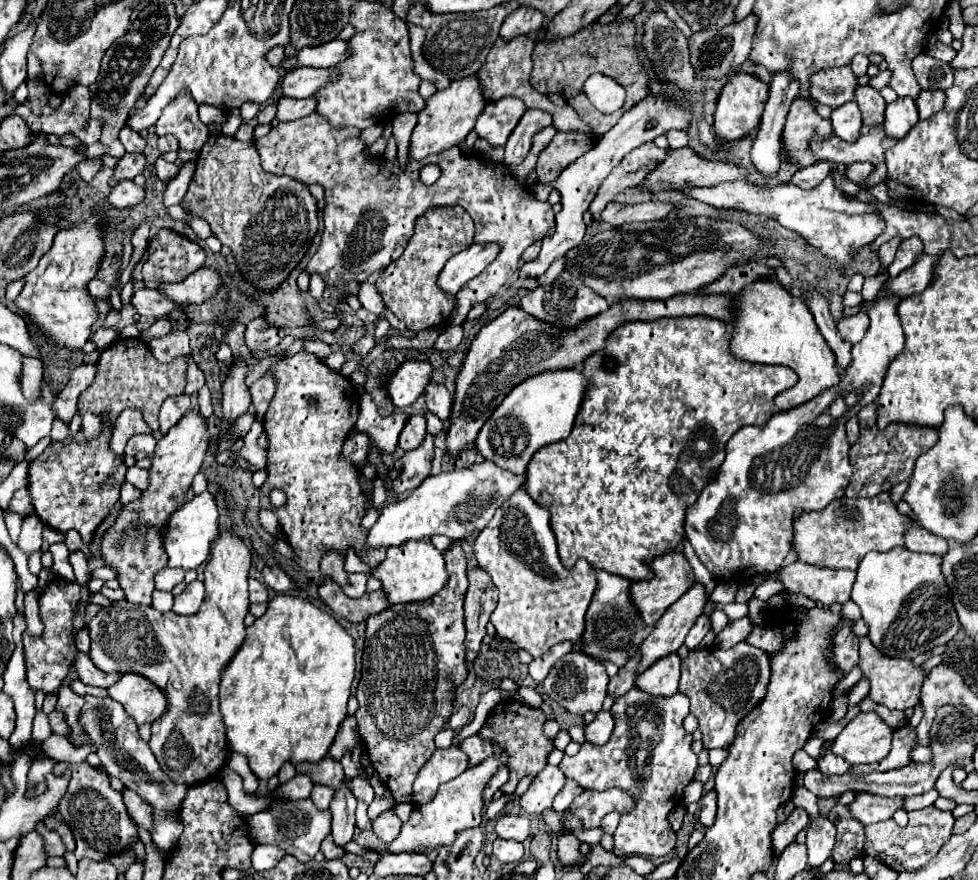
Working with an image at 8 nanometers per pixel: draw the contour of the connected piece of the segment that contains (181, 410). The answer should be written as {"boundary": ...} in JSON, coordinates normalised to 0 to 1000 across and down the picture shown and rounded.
{"boundary":[[[191,448],[175,450],[167,457],[163,466],[163,489],[165,493],[171,493],[175,484],[179,484],[195,464],[195,452]]]}

